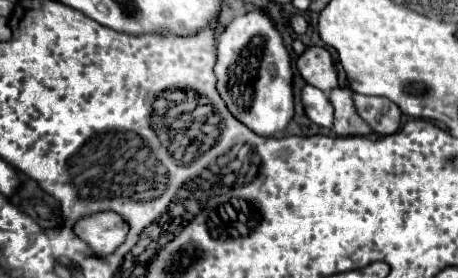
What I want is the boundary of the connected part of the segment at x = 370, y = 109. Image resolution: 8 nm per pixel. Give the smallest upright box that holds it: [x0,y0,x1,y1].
[353,91,401,135]

